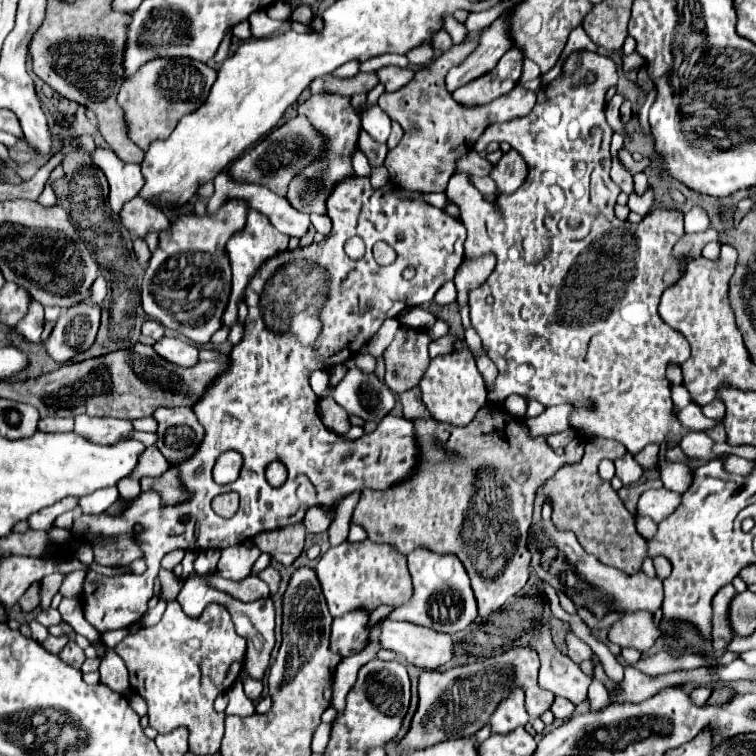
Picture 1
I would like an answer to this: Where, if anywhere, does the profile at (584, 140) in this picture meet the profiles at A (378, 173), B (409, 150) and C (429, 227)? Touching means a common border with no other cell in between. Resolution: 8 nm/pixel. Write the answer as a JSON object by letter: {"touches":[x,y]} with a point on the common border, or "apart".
{"A":"apart","B":{"touches":[502,122]},"C":{"touches":[466,236]}}

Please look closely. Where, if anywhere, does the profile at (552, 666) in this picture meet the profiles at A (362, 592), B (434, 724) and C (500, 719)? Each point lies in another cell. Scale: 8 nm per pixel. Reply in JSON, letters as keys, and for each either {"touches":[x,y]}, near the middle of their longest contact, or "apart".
{"A":"apart","B":{"touches":[539,670]},"C":"apart"}

